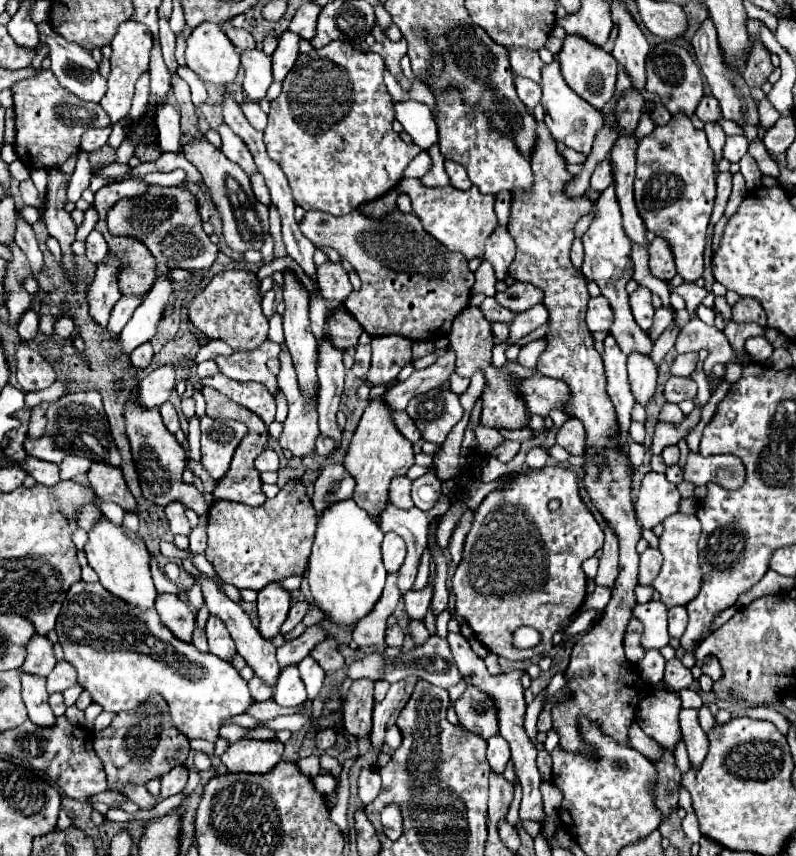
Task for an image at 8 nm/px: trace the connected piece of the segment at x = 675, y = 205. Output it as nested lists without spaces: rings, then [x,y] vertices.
[[[687,115],[671,117],[667,125],[657,125],[651,135],[639,141],[635,205],[645,229],[669,243],[677,273],[685,283],[695,283],[703,275],[703,251],[715,199],[715,177],[715,155],[705,131],[695,129]]]

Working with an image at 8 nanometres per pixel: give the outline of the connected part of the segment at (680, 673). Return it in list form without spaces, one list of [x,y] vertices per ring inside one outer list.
[[[675,657],[671,661],[665,663],[665,683],[669,683],[675,691],[681,691],[681,689],[687,689],[691,687],[693,683],[693,675],[687,667],[683,667],[683,663]]]

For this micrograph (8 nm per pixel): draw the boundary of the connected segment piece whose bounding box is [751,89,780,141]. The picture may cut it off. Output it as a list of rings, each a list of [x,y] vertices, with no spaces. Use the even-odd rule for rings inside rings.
[[[751,89],[753,97],[758,101],[758,111],[761,119],[761,127],[758,129],[758,138],[762,141],[768,128],[773,126],[779,119],[779,112],[768,101],[765,93],[761,89]]]

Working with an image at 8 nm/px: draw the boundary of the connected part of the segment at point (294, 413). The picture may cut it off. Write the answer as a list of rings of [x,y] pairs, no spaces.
[[[287,347],[281,349],[279,361],[281,361],[281,371],[277,375],[277,381],[289,407],[289,415],[287,421],[283,423],[283,433],[279,443],[283,449],[289,449],[295,457],[305,457],[311,451],[315,451],[315,437],[319,435],[317,399],[305,397],[301,393],[297,371],[293,367]]]

